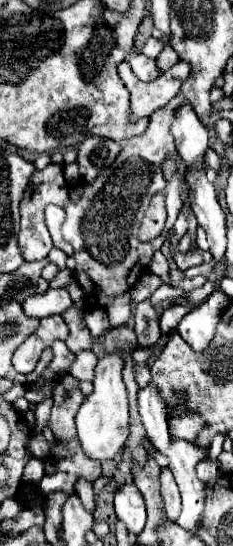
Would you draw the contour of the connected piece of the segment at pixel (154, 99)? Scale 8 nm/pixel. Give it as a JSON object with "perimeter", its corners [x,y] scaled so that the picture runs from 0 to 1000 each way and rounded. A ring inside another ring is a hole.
{"perimeter":[[[768,110],[751,121],[734,121],[717,132],[700,132],[674,147],[605,150],[571,136],[554,117],[519,114],[511,139],[536,150],[545,165],[562,168],[571,220],[614,216],[614,212],[648,212],[648,205],[700,198],[734,179],[751,179],[768,168],[768,158],[811,139],[811,132],[820,132],[820,117],[803,117],[794,110]]]}

